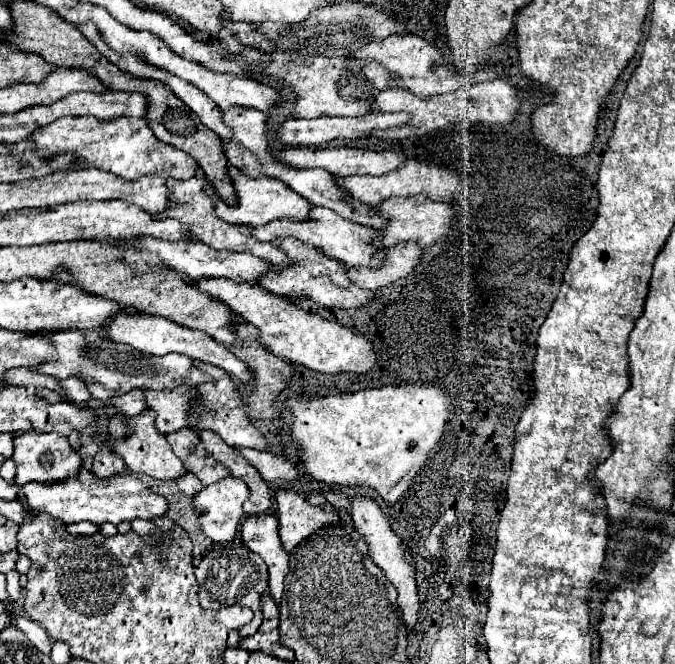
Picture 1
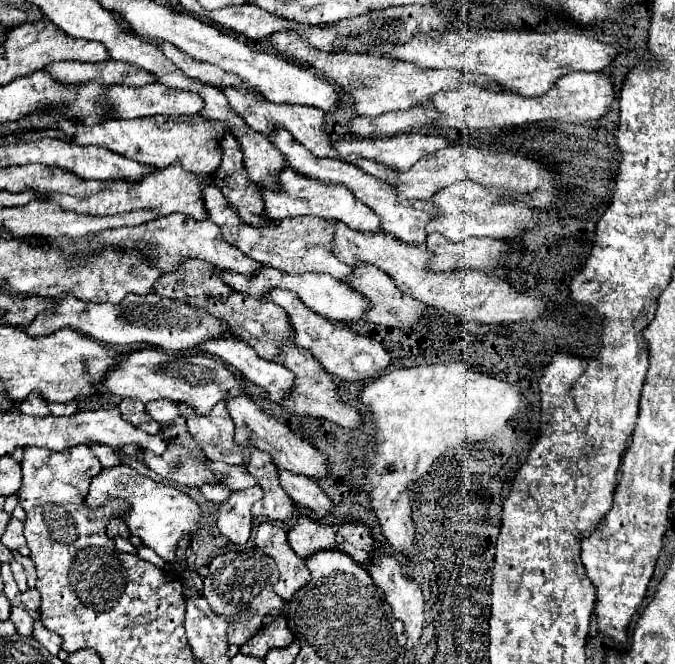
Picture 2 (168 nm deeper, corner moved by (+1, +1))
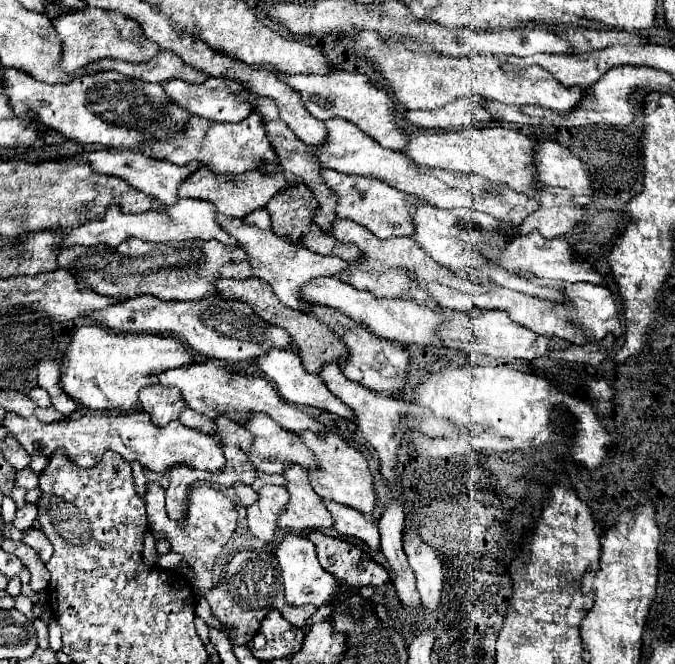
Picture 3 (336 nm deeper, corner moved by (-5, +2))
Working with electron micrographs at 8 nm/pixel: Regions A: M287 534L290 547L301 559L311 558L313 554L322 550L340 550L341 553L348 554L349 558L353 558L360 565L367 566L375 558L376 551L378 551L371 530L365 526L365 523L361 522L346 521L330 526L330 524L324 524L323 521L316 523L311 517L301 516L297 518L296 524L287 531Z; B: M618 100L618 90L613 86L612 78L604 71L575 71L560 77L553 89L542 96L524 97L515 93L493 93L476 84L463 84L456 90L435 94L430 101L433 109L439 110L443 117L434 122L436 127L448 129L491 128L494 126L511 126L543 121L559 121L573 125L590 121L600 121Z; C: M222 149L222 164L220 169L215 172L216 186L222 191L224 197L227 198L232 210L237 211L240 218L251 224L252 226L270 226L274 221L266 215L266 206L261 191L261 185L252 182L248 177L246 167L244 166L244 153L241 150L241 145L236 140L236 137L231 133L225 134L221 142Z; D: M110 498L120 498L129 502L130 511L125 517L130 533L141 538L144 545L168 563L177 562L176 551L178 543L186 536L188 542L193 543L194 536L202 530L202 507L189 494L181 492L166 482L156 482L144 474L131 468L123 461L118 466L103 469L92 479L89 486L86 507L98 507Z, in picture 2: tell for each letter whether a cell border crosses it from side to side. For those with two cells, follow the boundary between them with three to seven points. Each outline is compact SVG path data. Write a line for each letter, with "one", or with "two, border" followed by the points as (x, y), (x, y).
A: one
B: one
C: one
D: one

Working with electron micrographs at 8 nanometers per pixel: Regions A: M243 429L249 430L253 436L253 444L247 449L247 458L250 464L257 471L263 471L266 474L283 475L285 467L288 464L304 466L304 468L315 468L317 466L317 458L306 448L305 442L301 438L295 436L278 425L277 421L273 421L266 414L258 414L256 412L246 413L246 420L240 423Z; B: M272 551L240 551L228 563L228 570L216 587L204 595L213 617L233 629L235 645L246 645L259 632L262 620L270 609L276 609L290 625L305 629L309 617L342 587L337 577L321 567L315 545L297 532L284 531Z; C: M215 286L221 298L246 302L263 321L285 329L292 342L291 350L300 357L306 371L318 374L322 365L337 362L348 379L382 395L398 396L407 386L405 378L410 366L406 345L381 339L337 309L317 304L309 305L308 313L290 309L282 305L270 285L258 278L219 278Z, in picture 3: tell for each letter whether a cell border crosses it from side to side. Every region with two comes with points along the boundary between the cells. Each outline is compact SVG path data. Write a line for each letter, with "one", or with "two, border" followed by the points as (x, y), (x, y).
A: one
B: two, border (275, 553), (282, 578), (284, 599), (289, 604), (309, 604), (317, 607)
C: two, border (308, 314), (323, 322), (344, 345), (346, 354), (337, 362)

